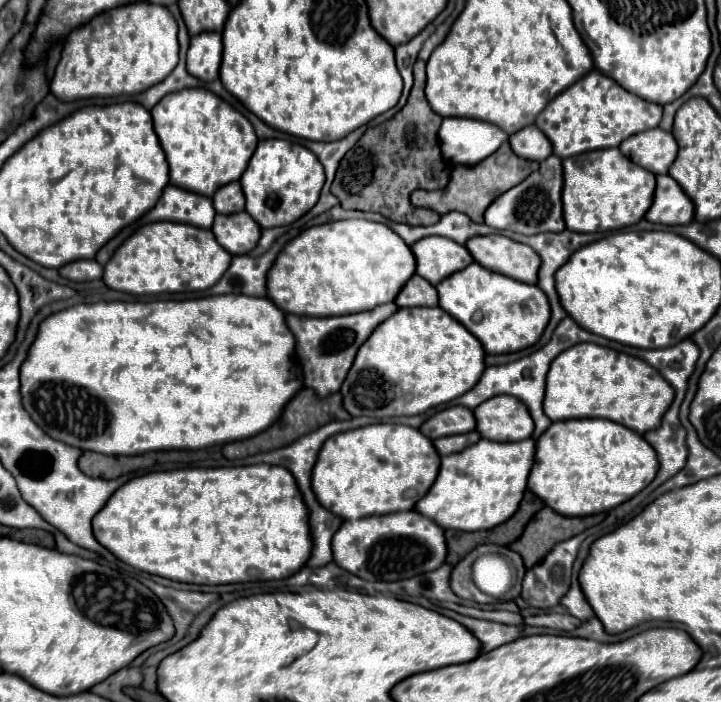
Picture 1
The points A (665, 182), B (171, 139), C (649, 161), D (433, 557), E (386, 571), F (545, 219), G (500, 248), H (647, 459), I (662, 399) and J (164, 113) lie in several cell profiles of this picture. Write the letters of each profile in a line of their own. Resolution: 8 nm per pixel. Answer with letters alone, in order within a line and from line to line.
A
B J
C
D E
F
G
H
I

